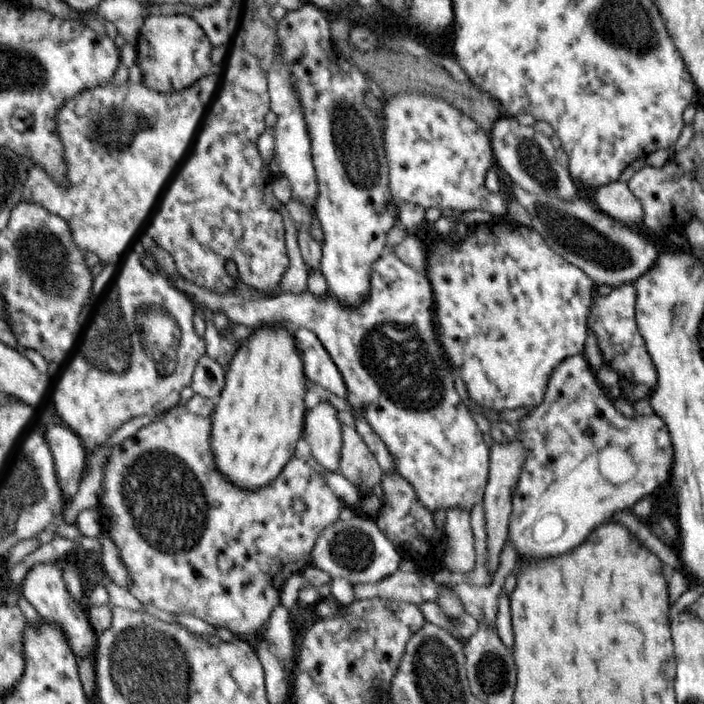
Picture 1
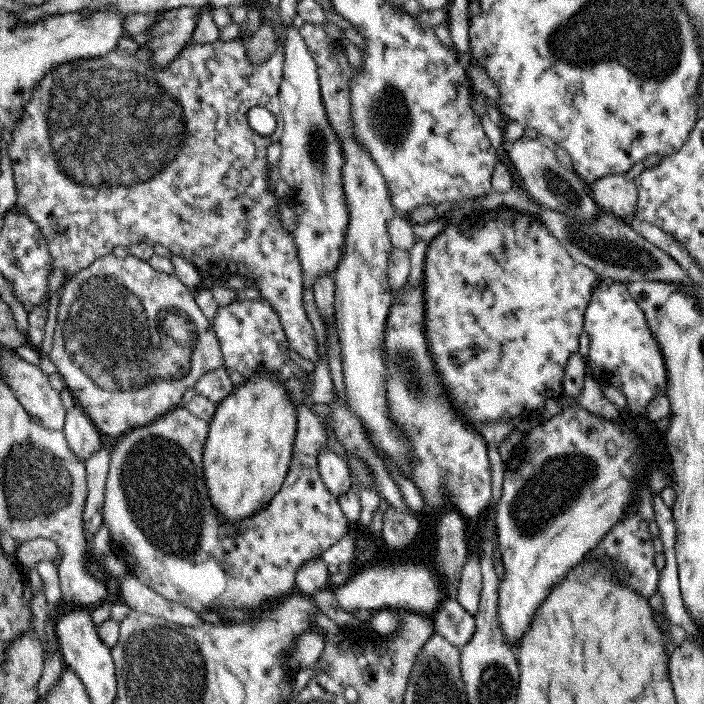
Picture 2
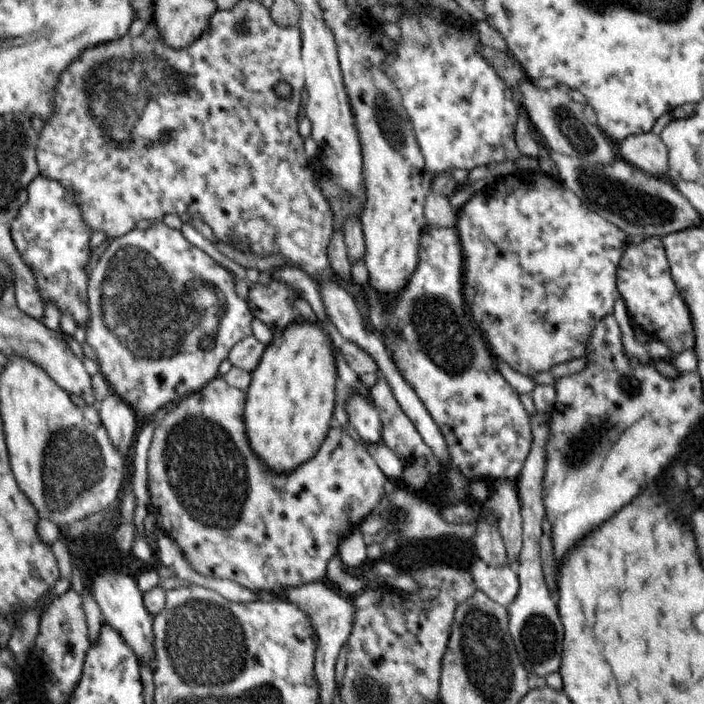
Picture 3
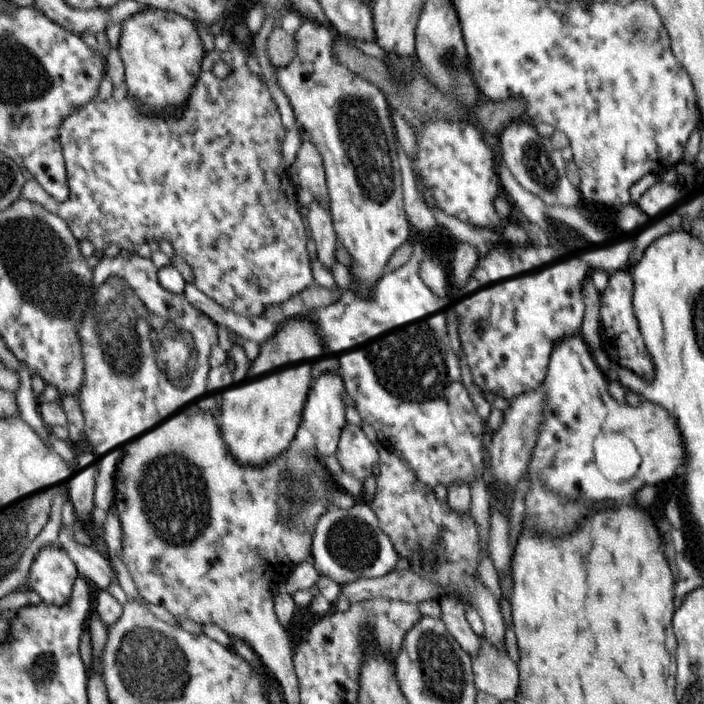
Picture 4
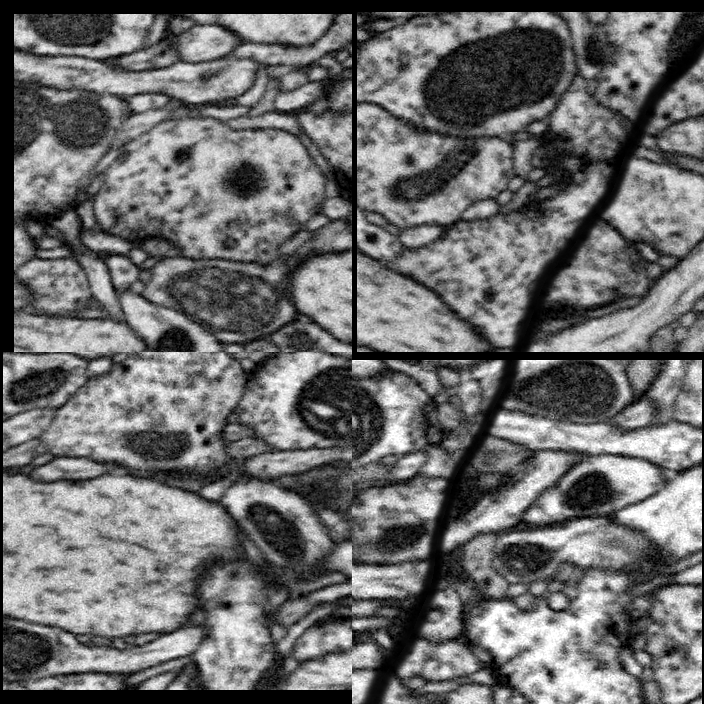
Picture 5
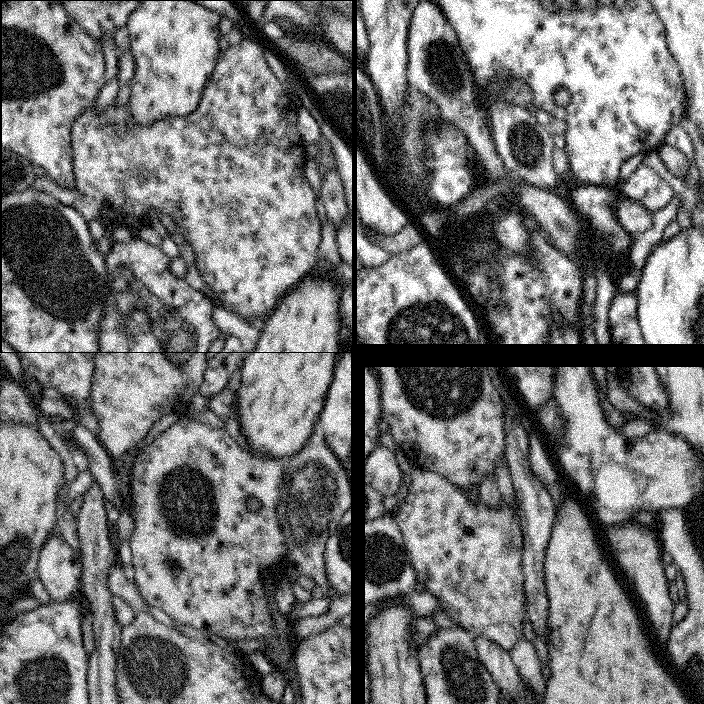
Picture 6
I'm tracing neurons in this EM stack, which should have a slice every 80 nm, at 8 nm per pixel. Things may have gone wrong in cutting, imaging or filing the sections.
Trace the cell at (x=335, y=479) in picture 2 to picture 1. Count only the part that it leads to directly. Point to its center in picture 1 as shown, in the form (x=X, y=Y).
(x=322, y=429)

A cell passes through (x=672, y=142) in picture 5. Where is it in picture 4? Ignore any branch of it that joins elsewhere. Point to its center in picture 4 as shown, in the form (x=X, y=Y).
(x=49, y=1)

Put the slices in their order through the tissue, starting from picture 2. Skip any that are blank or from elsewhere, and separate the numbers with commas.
2, 3, 1, 4, 6, 5

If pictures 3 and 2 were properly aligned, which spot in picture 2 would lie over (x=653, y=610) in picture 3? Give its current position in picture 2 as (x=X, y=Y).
(x=610, y=656)

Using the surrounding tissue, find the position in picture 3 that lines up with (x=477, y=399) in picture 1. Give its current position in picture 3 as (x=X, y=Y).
(x=515, y=360)

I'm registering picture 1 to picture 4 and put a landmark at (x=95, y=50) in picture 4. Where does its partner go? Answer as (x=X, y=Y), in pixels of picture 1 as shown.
(x=104, y=51)

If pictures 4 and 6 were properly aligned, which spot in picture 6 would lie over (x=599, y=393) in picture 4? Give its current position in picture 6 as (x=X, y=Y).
(x=603, y=426)

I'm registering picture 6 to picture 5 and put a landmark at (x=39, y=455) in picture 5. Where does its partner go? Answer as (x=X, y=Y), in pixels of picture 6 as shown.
(x=533, y=661)

